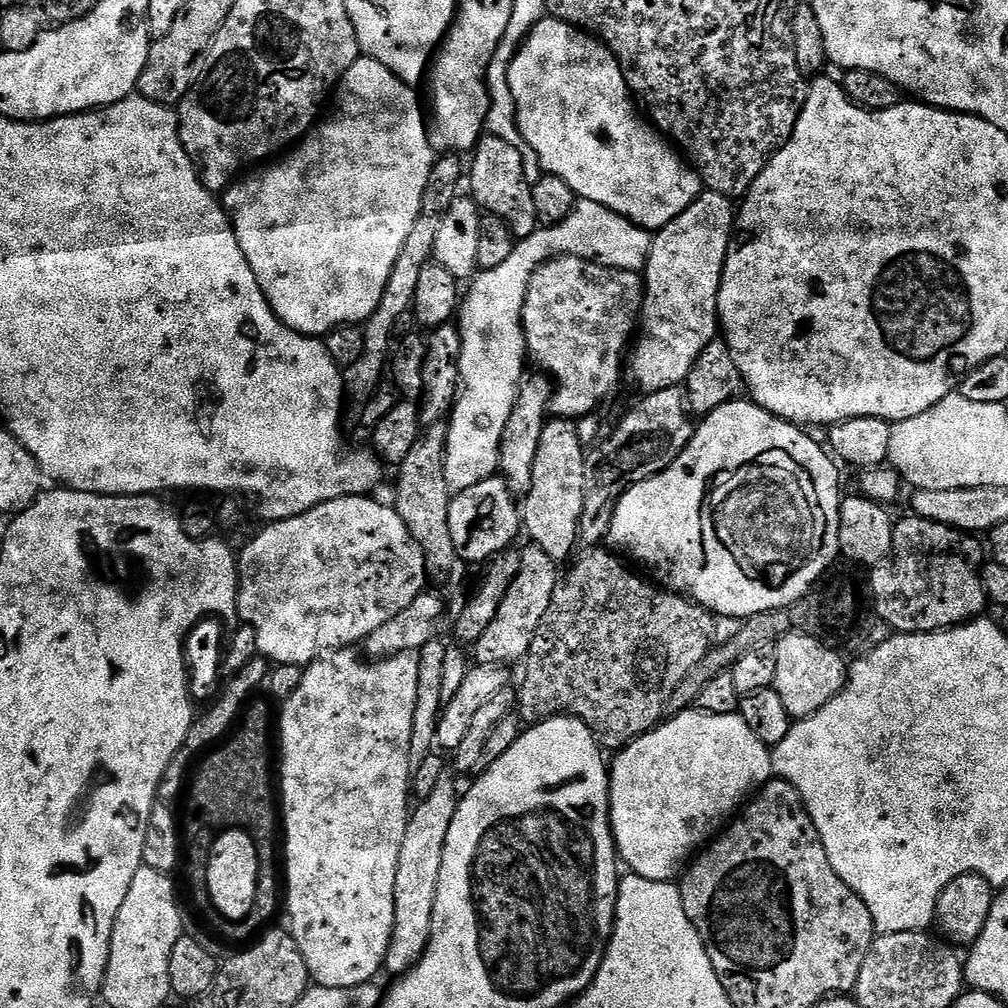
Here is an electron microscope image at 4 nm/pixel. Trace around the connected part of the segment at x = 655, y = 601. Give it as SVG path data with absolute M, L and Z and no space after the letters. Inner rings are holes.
M604 550L585 551L583 553L585 556L565 576L563 573L562 579L557 583L554 598L550 598L550 610L546 610L546 618L542 618L542 622L534 634L534 642L530 642L530 650L522 664L524 685L518 688L518 715L521 721L528 726L539 724L541 720L549 720L551 716L574 716L577 720L584 721L585 726L596 735L597 741L605 749L619 750L638 739L639 736L644 736L652 731L665 719L670 694L674 694L674 690L678 690L682 678L686 678L686 674L690 674L690 670L694 670L694 666L698 662L702 662L702 658L706 658L706 654L714 646L717 617L701 604L697 604L695 600L689 600L687 596L665 590L655 583L647 584L642 577L635 576L623 564L625 561L619 555L613 554L611 551L608 551L609 553L600 551Z

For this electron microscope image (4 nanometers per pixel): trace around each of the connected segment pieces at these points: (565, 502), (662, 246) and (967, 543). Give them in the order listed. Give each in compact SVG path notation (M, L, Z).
M552 418L547 421L539 439L533 462L533 478L522 500L522 528L535 547L546 550L550 558L563 562L580 539L580 519L584 496L588 493L584 462L586 445L580 441L577 421Z
M701 191L700 197L693 204L686 206L686 210L678 214L678 218L674 218L652 237L652 249L642 269L644 306L640 310L638 321L642 331L635 337L634 347L630 352L632 380L641 388L641 393L681 387L687 381L690 370L694 370L698 354L702 354L702 350L706 350L706 346L710 346L710 342L717 339L718 294L738 215L732 204L733 201L722 194Z
M908 514L905 520L897 519L892 529L892 553L885 558L882 564L875 565L872 572L872 596L876 599L875 615L889 625L891 631L896 634L907 634L909 632L938 632L949 628L959 628L961 624L967 624L985 615L984 607L989 607L990 599L984 588L980 573L986 563L986 552L975 535L967 532L959 532L957 528L942 526L938 522L930 522L926 518L915 514Z

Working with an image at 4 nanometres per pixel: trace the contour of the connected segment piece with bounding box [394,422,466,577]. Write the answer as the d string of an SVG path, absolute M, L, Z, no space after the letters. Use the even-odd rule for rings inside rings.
M429 424L414 442L410 454L402 458L396 476L396 501L394 507L406 522L406 527L421 547L425 556L427 571L436 576L460 576L466 569L466 562L454 546L450 536L450 502L453 492L446 478L446 454L448 453L448 424Z

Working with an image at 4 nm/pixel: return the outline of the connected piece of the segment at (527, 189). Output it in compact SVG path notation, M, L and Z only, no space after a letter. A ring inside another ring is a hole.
M484 135L476 145L472 170L468 172L470 194L489 215L499 217L511 230L515 239L524 239L540 227L535 209L533 181L526 174L526 162L519 145L497 136Z

